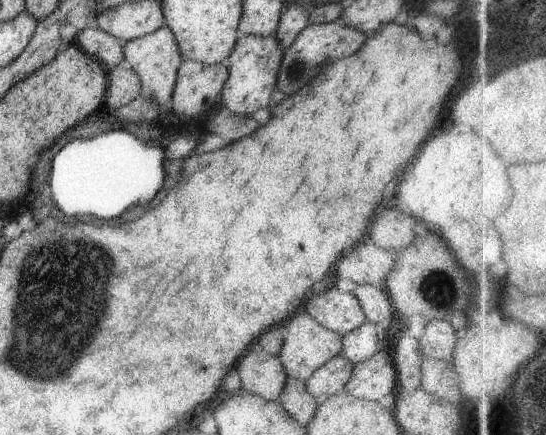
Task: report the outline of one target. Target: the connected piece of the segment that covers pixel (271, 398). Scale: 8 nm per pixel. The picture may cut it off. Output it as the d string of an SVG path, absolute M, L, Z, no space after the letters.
M259 349L259 352L247 354L236 369L242 384L241 391L269 402L280 402L279 395L285 386L287 372L279 357Z

